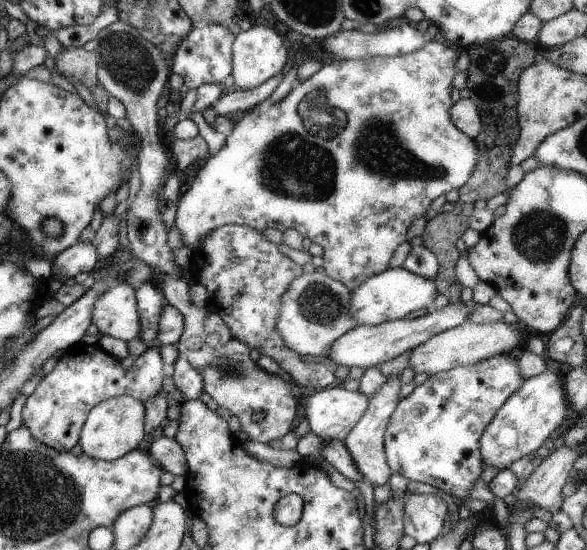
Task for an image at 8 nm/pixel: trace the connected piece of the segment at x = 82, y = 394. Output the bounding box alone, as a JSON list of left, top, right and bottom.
[23,343,164,452]

